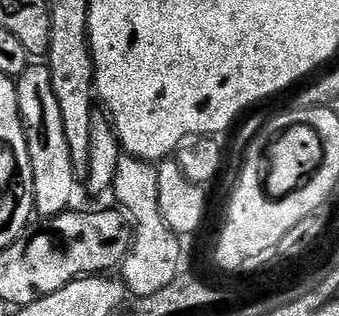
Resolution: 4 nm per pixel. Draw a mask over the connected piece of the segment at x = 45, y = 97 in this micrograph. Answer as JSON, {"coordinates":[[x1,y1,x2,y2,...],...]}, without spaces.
{"coordinates":[[42,62,31,63,16,78,18,85,18,109,22,115,22,129,26,131,28,142,28,158,32,162,32,178,34,179,34,207,42,218,58,216,71,207,70,199,74,196,74,163,72,154,68,154,68,138,64,138,64,122,60,119,60,105,56,103,56,90,52,90,52,78,49,67]]}

